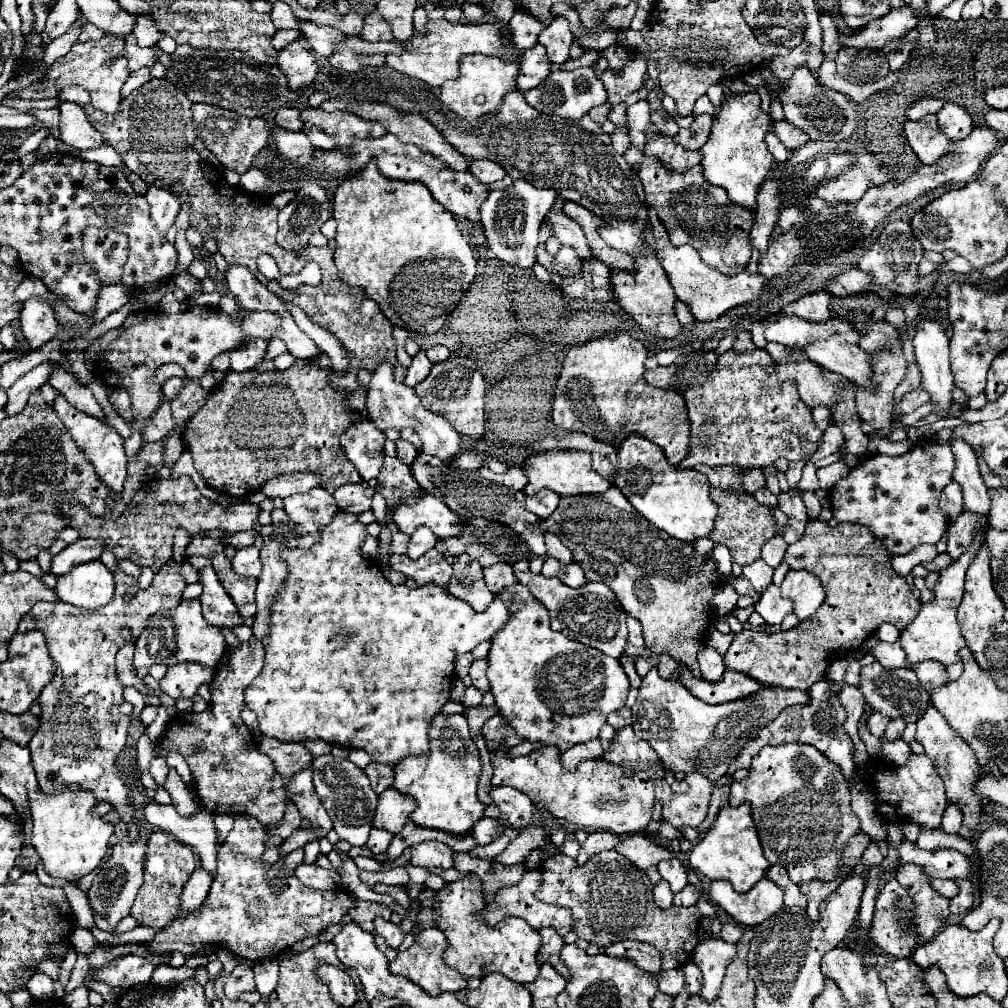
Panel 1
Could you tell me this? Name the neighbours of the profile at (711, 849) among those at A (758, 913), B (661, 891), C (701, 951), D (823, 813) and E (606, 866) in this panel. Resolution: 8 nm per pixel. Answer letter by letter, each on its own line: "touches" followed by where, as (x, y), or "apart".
A: touches (734, 888)
B: apart
C: apart
D: touches (755, 828)
E: apart

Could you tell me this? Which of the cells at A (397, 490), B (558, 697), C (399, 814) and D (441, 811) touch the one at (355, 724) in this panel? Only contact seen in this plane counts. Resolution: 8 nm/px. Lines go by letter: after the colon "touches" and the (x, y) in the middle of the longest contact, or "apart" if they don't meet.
A: apart
B: touches (508, 620)
C: apart
D: touches (428, 741)

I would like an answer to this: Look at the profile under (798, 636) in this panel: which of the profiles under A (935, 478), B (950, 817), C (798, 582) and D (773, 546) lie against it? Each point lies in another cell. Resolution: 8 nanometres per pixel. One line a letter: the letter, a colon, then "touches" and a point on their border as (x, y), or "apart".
A: touches (870, 535)
B: apart
C: touches (821, 586)
D: touches (785, 552)

